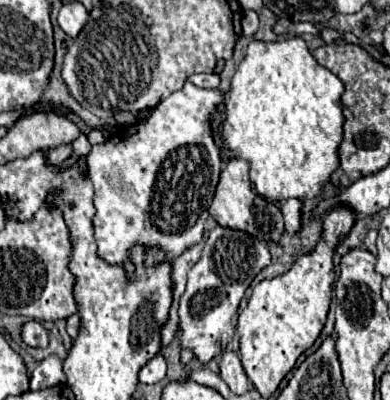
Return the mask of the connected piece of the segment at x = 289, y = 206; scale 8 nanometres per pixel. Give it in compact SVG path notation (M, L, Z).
M287 199L281 207L285 217L285 229L291 231L291 235L295 235L301 229L301 209L303 209L301 199Z

